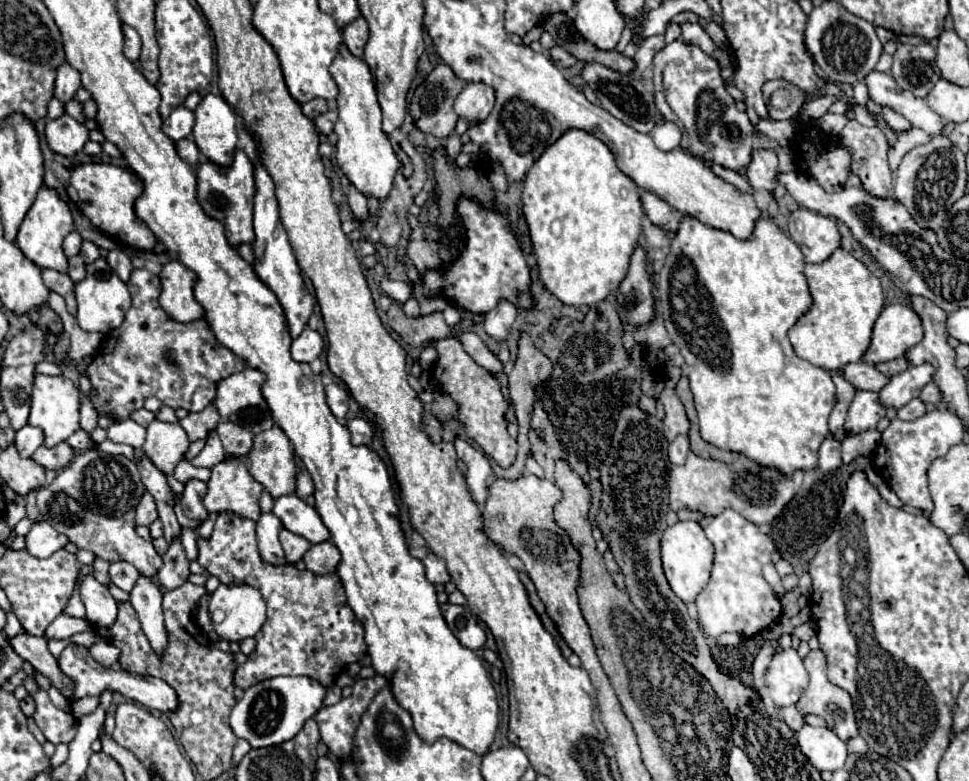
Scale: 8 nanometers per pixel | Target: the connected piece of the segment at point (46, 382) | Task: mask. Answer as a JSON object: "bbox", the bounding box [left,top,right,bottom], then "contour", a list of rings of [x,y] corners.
{"bbox":[29,374,81,448],"contour":[[[37,374],[35,376],[35,390],[31,396],[31,416],[29,416],[29,424],[31,426],[41,426],[45,432],[45,446],[53,448],[61,442],[65,442],[73,432],[77,432],[81,414],[79,414],[79,390],[77,386],[63,378],[63,376],[43,376]]]}

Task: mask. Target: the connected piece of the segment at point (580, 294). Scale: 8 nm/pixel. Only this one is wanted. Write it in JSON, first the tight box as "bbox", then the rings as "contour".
{"bbox":[521,130,645,306],"contour":[[[567,130],[565,134],[561,134],[561,138],[557,142],[553,142],[553,146],[547,146],[545,152],[541,154],[541,158],[537,162],[533,162],[533,166],[527,170],[521,200],[523,200],[523,214],[525,214],[525,220],[529,224],[533,252],[535,252],[537,262],[539,262],[541,280],[543,280],[545,288],[555,298],[559,298],[563,304],[593,306],[593,304],[605,300],[613,290],[617,290],[617,286],[623,282],[623,278],[625,278],[625,274],[629,270],[629,254],[633,254],[633,250],[637,248],[637,242],[641,240],[641,218],[645,216],[645,208],[643,208],[643,202],[641,202],[637,186],[633,186],[633,180],[617,168],[611,150],[599,138],[595,138],[593,134],[589,134],[585,130]]]}

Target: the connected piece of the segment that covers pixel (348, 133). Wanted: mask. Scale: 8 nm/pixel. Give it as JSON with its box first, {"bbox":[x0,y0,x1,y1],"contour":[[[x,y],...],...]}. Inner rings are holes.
{"bbox":[329,44,401,200],"contour":[[[341,44],[333,64],[329,66],[329,72],[339,88],[337,94],[339,118],[335,122],[335,134],[339,138],[335,146],[337,164],[347,174],[351,184],[357,186],[359,192],[383,200],[393,188],[393,178],[401,162],[397,160],[387,134],[381,130],[381,108],[377,102],[371,70],[363,58],[349,54],[349,50],[345,50],[345,44]]]}

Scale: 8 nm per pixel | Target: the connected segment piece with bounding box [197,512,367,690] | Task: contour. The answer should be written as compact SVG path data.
M223 512L217 516L213 534L209 540L199 538L199 558L197 562L211 574L217 576L219 582L245 582L247 586L253 586L255 590L261 592L261 596L267 602L267 620L257 632L257 648L249 656L245 664L241 664L235 672L235 684L241 686L243 690L275 676L309 676L317 678L323 686L331 686L335 678L347 668L351 662L363 660L367 654L365 646L365 628L361 622L357 622L357 616L353 610L349 610L349 604L345 602L345 588L341 586L341 580L337 574L327 574L327 576L315 576L309 570L299 570L293 564L285 566L269 566L259 550L257 550L257 538L255 538L255 522L247 518L239 518L235 514Z

